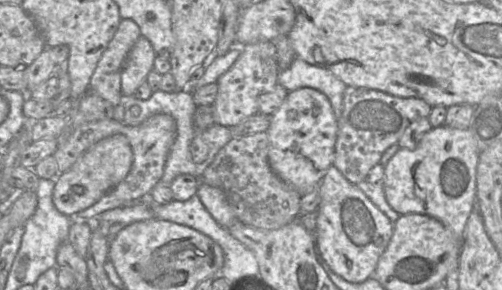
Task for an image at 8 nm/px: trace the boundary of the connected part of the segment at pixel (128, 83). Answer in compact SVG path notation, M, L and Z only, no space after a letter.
M140 35L130 50L122 69L121 92L123 96L134 95L138 87L147 80L149 72L154 69L155 57L156 53L150 41L143 35Z

